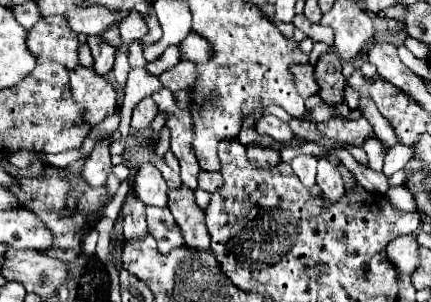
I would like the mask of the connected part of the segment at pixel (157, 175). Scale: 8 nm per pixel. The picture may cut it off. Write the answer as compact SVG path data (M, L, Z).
M144 163L138 167L138 173L134 177L134 191L138 193L140 201L144 201L144 205L166 207L168 185L162 173L152 163Z

